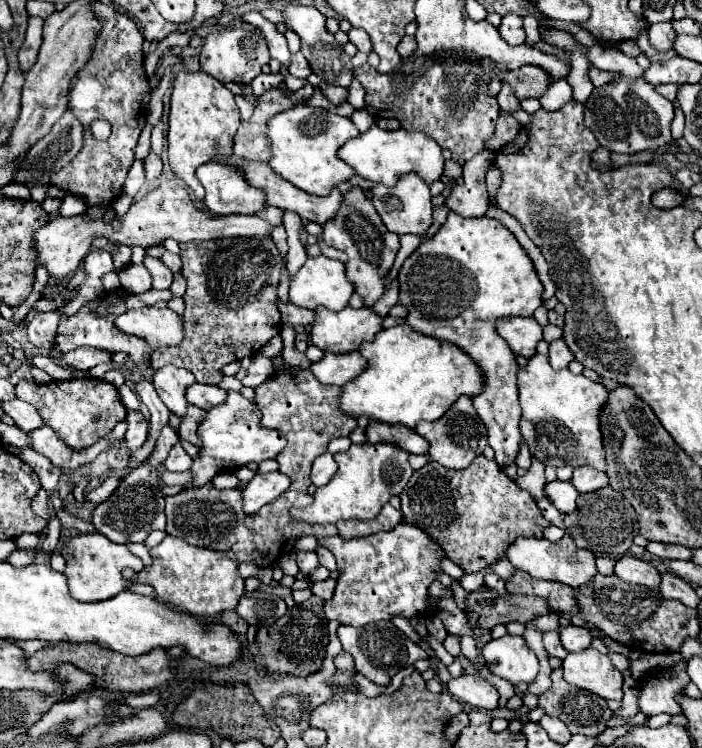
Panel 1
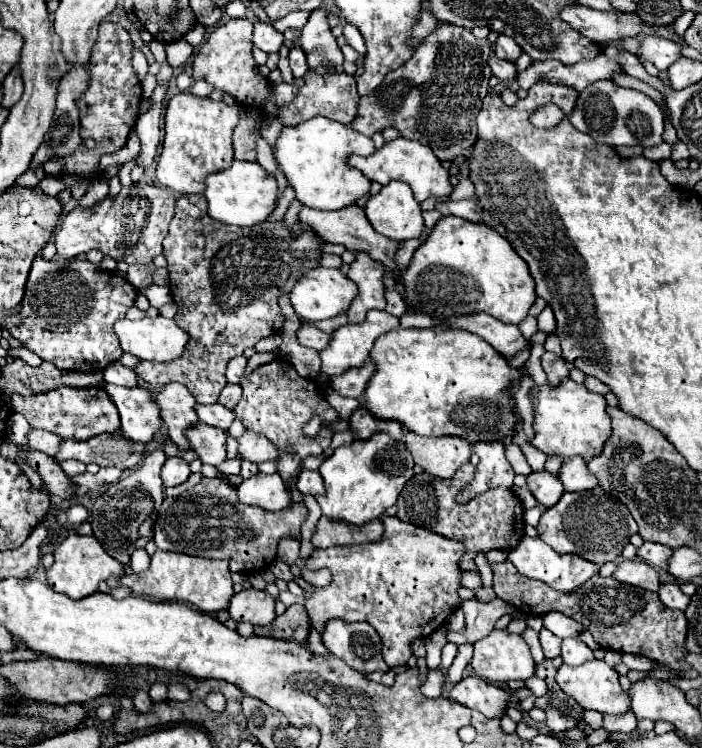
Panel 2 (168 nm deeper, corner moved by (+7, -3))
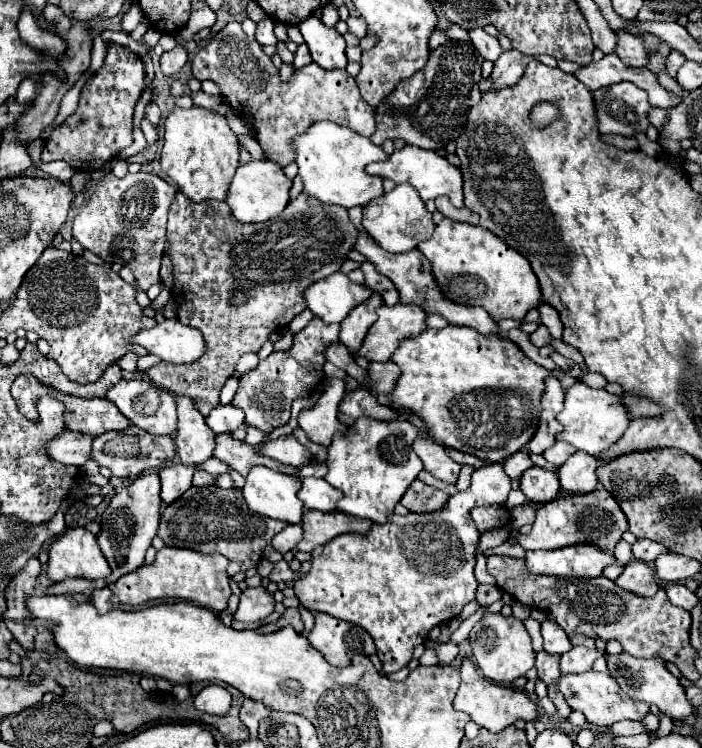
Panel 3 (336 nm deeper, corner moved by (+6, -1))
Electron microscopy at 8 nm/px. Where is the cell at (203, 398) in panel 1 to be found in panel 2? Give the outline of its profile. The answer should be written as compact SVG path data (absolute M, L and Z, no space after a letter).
M212 403L212 405L196 405L196 415L202 423L206 425L212 425L212 427L220 427L220 429L228 429L234 421L234 413L230 409L226 409L224 405L220 403Z

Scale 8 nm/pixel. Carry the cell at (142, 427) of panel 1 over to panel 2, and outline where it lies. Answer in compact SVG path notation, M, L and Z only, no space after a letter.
M106 385L106 391L120 411L120 431L126 439L134 439L134 443L148 443L160 431L160 411L146 389Z

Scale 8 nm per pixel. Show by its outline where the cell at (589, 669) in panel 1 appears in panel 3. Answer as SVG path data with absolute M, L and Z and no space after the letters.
M587 671L587 673L579 673L579 675L563 675L559 679L559 691L563 693L565 701L569 703L569 707L573 711L581 711L587 719L587 723L597 725L597 727L611 727L617 721L643 721L643 717L649 713L649 705L639 703L631 697L627 697L619 685L615 683L615 679L607 673L595 673L595 671Z

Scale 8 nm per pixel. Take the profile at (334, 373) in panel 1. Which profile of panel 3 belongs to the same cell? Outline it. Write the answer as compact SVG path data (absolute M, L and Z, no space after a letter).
M393 361L371 363L367 371L369 371L371 389L379 395L391 393L391 389L395 389L395 381L399 379L399 373L401 373L401 369Z

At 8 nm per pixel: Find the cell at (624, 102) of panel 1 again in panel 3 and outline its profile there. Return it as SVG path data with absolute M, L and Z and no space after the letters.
M617 83L595 93L599 133L633 137L649 127L647 111L651 109L647 93L631 83Z

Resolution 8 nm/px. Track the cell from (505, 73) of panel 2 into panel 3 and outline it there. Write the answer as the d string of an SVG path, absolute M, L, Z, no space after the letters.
M483 27L471 29L471 31L469 31L469 37L471 37L475 49L477 49L485 59L489 59L489 61L497 61L497 57L503 53L499 41L495 41L495 37L487 35L487 33L483 31Z

